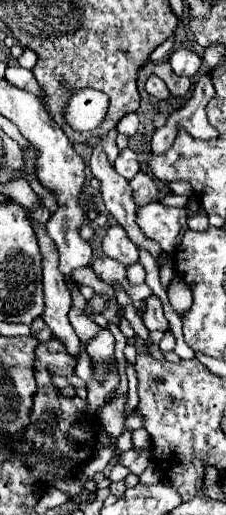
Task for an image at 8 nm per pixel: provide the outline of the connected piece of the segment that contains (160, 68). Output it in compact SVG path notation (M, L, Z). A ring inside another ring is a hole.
M159 62L155 66L155 74L167 84L167 88L171 90L171 94L179 100L187 98L189 94L189 78L183 78L183 76L177 76L171 66L167 66L167 62Z

